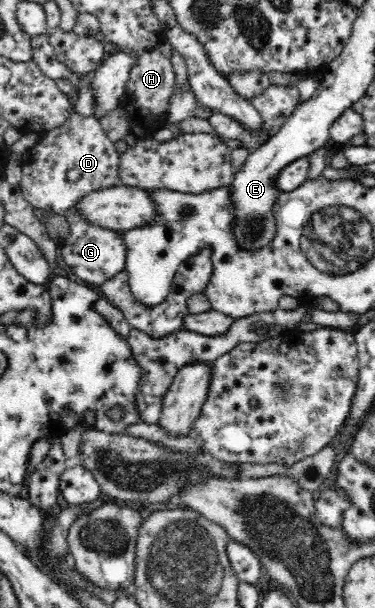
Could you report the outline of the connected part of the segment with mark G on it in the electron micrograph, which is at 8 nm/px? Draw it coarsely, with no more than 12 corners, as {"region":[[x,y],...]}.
{"region":[[77,208],[59,241],[73,276],[96,289],[125,271],[121,232]]}

